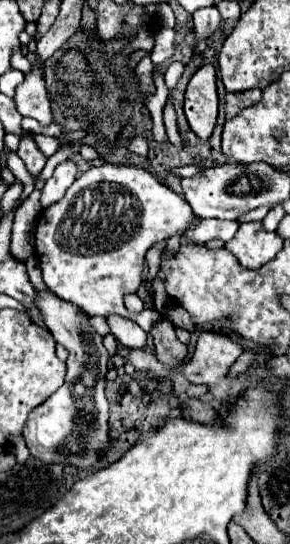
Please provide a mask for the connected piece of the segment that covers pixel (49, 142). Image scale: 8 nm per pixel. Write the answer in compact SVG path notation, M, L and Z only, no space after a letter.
M33 133L33 141L39 147L39 151L43 151L45 157L51 157L55 153L55 145L59 143L55 137L47 137L47 135L37 135Z

